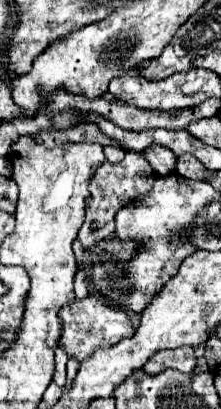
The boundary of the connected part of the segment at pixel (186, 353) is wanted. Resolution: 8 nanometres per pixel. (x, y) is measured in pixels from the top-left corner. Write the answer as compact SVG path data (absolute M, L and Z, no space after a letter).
M177 347L169 351L159 351L151 357L151 361L143 367L145 373L157 375L165 369L177 369L183 373L191 373L195 369L195 353L193 347Z

